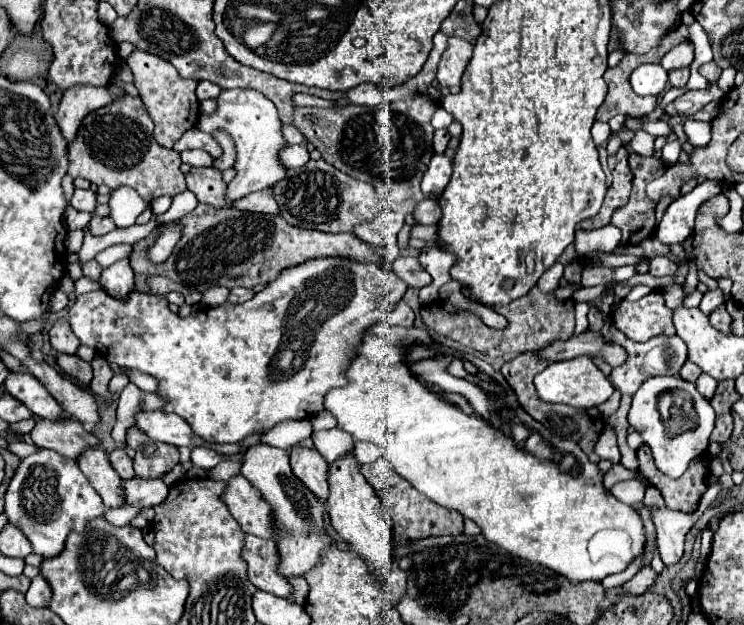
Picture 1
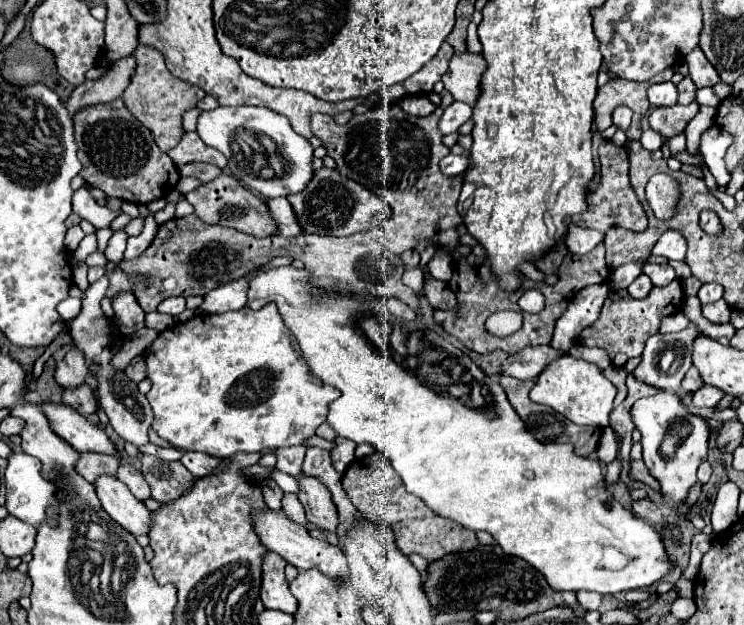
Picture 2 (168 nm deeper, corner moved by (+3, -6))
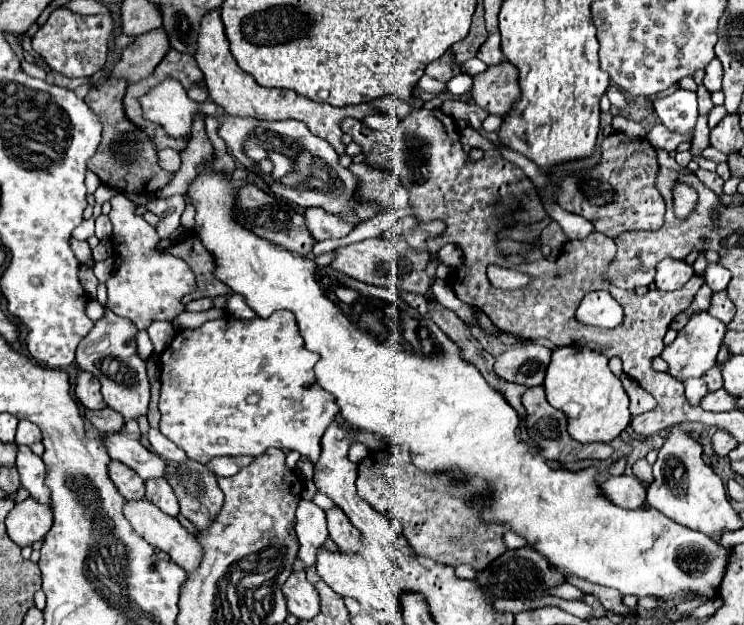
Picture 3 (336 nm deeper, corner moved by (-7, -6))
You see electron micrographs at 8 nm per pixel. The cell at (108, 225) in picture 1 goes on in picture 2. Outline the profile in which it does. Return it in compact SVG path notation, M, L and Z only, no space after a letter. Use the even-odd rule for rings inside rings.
M86 235L82 241L80 241L80 245L78 245L78 249L74 251L74 255L71 255L70 263L72 269L74 269L74 265L78 262L84 261L90 253L94 253L96 251L96 235Z

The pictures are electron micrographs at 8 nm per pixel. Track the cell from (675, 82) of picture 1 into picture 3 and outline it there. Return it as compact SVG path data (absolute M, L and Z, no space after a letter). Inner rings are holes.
M698 85L696 95L698 95L698 111L700 111L700 115L706 115L714 107L714 103L710 99L710 91L706 91L704 85Z

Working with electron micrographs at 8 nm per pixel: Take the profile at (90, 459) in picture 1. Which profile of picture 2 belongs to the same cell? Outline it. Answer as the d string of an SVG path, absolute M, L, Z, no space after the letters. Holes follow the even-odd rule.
M104 475L94 483L94 487L104 511L128 533L132 533L134 537L150 533L152 513L128 491L122 481Z

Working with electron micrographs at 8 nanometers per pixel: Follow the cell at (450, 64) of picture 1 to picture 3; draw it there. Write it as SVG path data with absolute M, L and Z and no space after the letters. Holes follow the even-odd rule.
M502 61L490 65L484 73L472 77L472 99L476 105L486 109L492 115L504 115L510 109L510 103L518 99L516 73L518 69L512 63Z

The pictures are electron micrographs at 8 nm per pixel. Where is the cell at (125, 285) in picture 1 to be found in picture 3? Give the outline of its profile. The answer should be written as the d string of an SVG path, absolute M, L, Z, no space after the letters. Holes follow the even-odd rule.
M154 321L146 331L148 331L150 339L152 339L154 353L158 353L158 355L170 345L170 341L174 337L174 329L172 329L172 325L168 321Z

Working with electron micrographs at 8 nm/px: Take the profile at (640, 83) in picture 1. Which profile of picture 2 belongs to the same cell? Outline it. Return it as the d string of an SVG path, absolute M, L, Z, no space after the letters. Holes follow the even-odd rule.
M660 83L660 85L652 85L648 89L648 101L654 107L670 107L678 103L678 89L674 83Z

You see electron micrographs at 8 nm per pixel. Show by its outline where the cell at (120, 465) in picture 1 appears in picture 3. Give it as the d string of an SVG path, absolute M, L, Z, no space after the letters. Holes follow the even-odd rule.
M166 479L146 481L146 499L152 501L164 513L174 515L174 517L178 515L178 499L176 499L176 495Z

